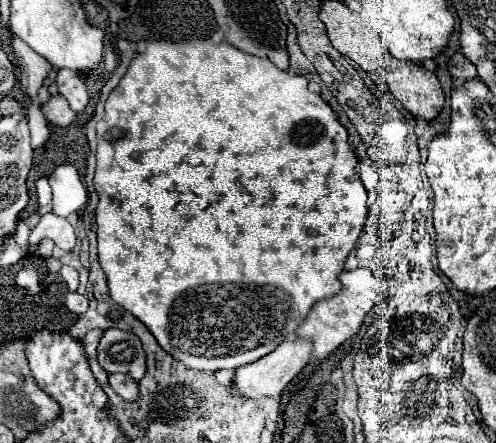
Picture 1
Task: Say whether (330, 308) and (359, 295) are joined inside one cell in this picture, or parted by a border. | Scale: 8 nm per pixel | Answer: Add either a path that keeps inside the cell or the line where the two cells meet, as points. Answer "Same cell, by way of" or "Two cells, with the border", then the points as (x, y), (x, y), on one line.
Same cell, by way of (346, 305)

